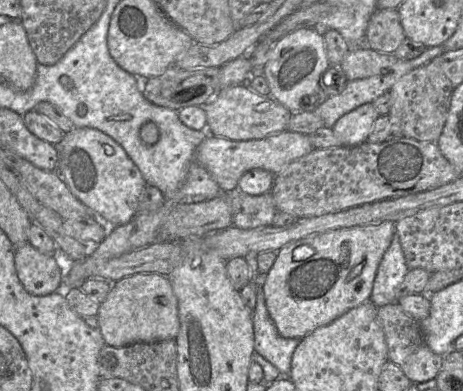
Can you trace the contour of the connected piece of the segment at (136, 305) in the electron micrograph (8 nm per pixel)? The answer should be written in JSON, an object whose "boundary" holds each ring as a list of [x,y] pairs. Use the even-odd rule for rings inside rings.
{"boundary":[[[137,273],[122,278],[111,285],[111,289],[100,304],[97,313],[98,325],[106,345],[122,347],[135,342],[157,342],[161,340],[175,340],[179,328],[177,298],[168,277],[159,273]]]}

